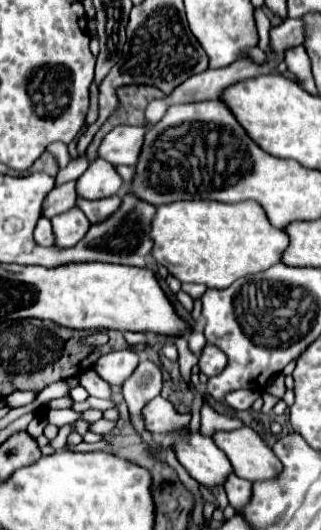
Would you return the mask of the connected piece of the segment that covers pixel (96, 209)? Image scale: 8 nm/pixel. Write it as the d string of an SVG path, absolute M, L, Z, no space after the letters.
M112 195L110 199L94 199L94 201L76 197L76 205L86 213L90 223L98 223L98 221L106 219L106 215L112 215L116 211L118 203L120 203L120 195Z

